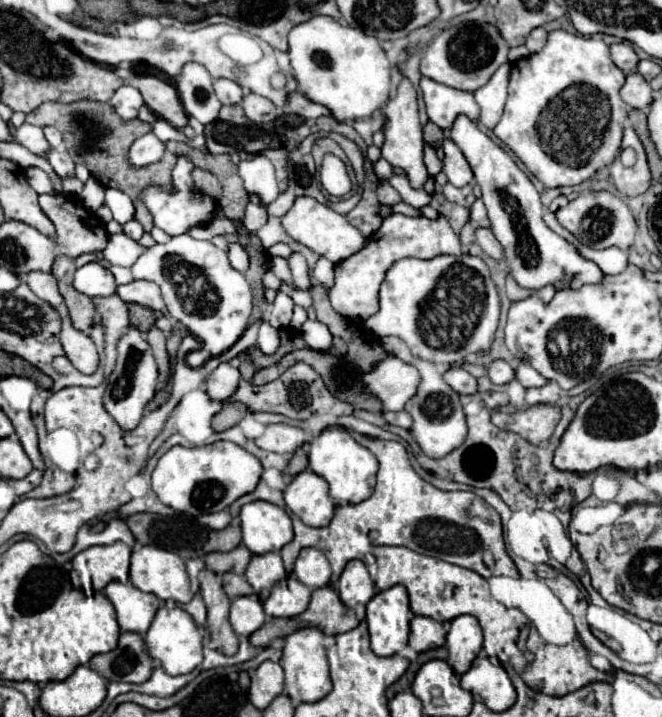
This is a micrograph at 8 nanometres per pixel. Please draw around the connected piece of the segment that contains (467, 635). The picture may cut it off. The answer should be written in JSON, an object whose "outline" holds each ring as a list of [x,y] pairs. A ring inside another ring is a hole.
{"outline":[[[461,615],[451,621],[447,633],[447,649],[449,659],[447,663],[453,667],[457,675],[463,675],[483,645],[483,633],[479,621],[473,615]]]}

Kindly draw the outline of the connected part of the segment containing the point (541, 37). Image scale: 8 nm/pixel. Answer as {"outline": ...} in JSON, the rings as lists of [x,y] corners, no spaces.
{"outline":[[[542,28],[533,30],[526,39],[525,45],[529,49],[529,52],[539,52],[546,43],[546,31]]]}

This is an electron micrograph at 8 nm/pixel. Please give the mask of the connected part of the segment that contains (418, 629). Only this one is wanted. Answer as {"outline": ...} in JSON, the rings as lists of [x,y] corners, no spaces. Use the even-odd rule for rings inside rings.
{"outline":[[[415,615],[411,619],[411,635],[409,635],[409,647],[413,647],[417,653],[437,649],[445,643],[445,627],[439,621],[433,621],[431,617]]]}

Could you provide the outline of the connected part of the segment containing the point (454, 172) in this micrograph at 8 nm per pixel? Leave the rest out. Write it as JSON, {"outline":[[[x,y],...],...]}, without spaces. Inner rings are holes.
{"outline":[[[445,139],[443,141],[443,151],[445,151],[445,159],[443,159],[443,173],[447,175],[449,183],[455,187],[463,187],[467,183],[473,181],[473,171],[467,163],[467,159],[463,157],[461,149],[451,141]]]}

